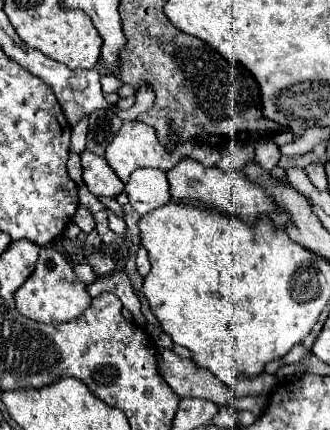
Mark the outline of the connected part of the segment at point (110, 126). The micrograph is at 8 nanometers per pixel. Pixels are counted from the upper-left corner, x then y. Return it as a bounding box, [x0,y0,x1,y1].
[86,109,122,155]

